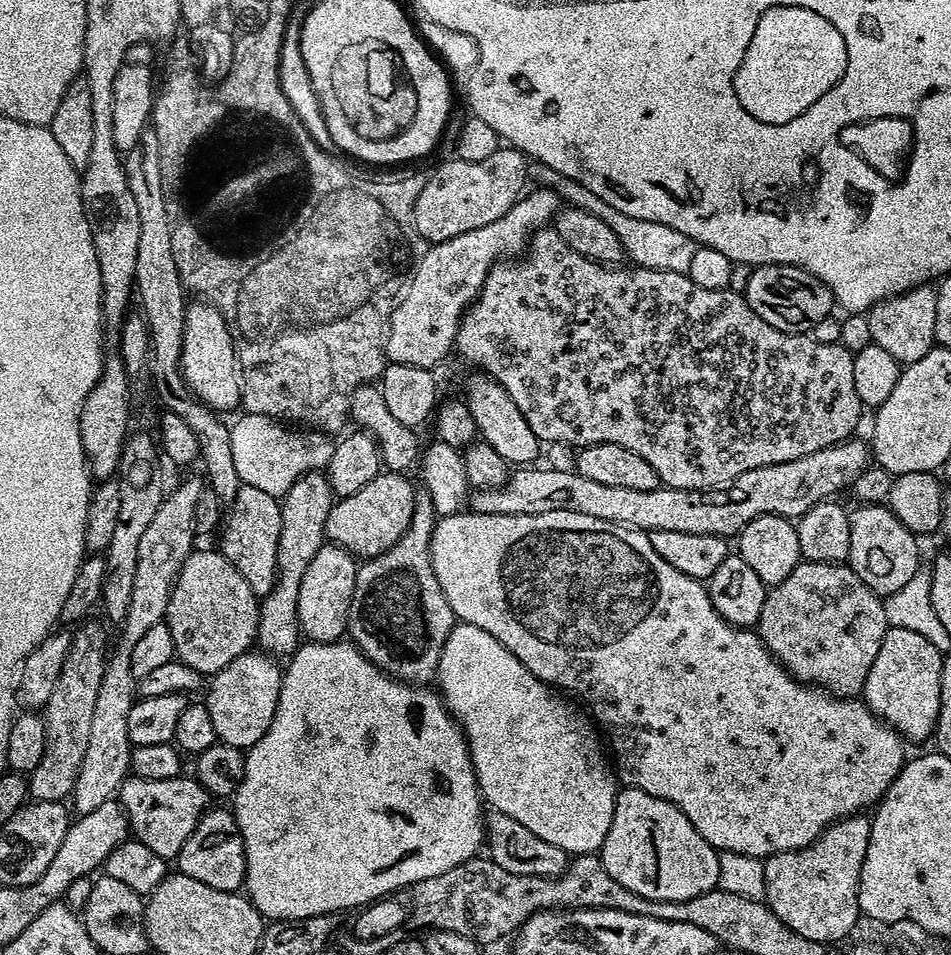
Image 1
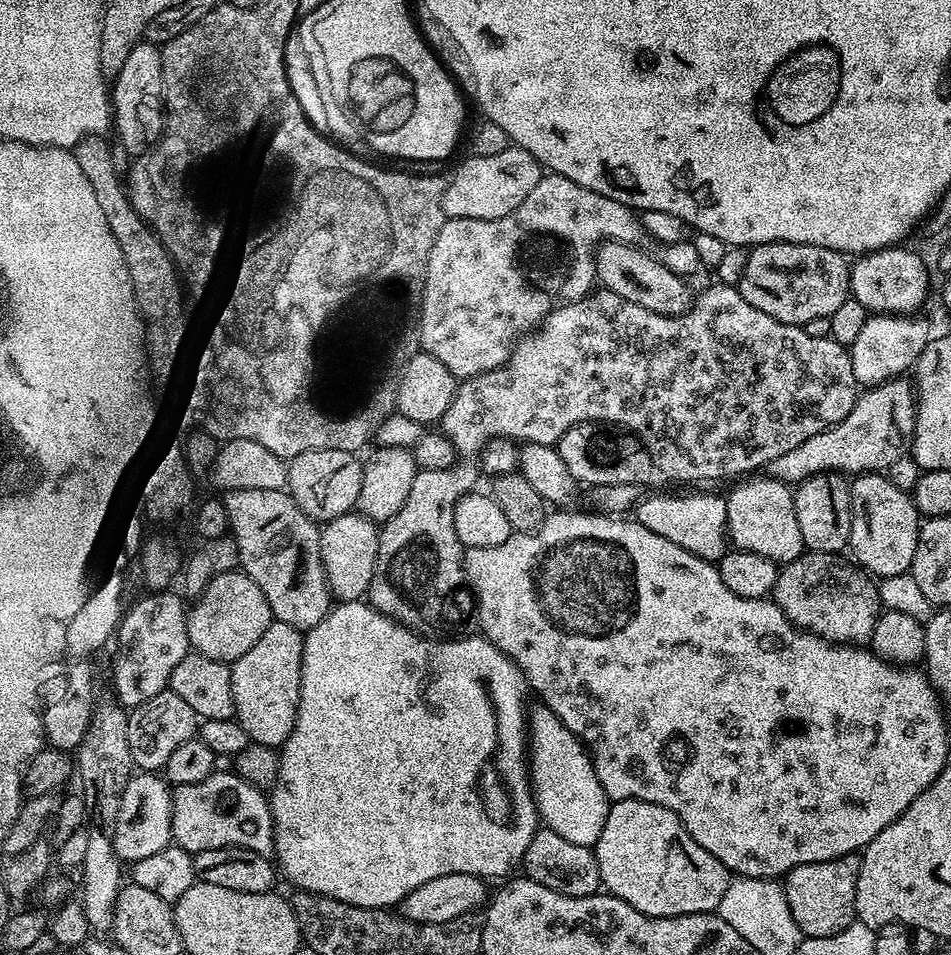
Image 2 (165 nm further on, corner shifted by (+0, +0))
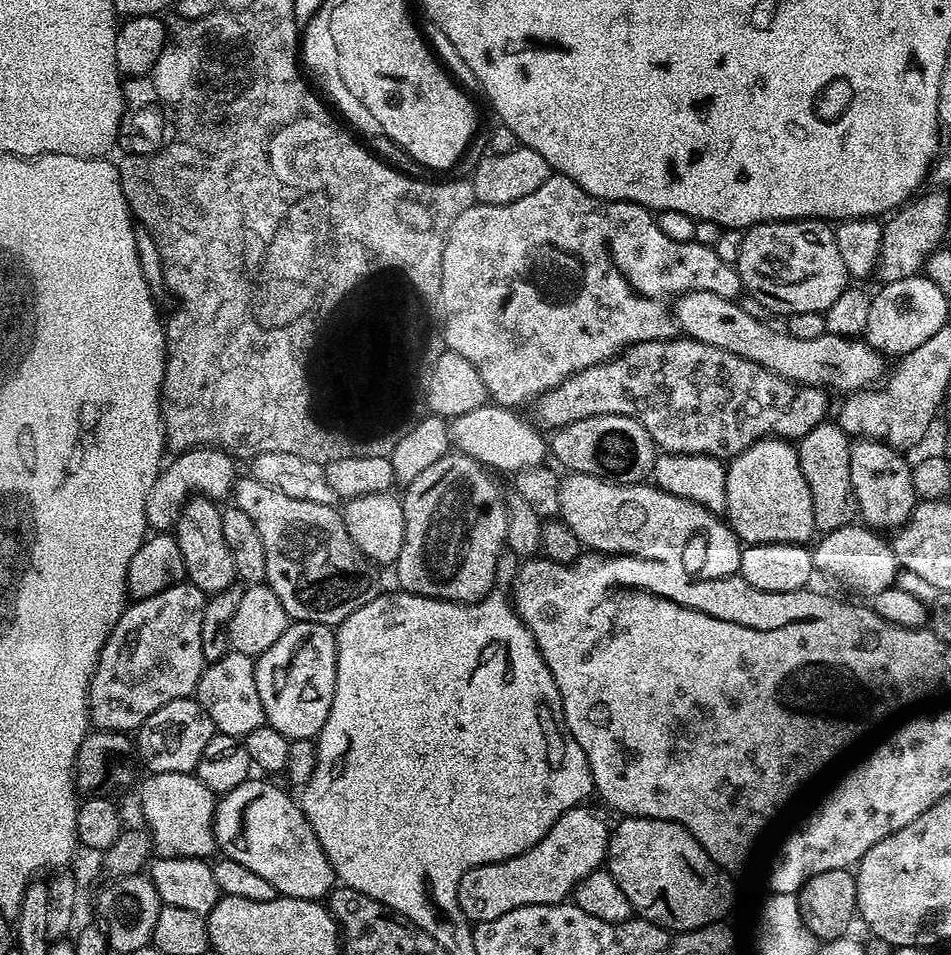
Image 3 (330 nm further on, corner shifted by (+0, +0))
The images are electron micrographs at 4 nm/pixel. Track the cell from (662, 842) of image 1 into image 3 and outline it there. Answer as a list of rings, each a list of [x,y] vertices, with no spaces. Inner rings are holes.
[[[625,816],[619,822],[621,824],[611,829],[608,838],[606,871],[612,875],[614,882],[618,882],[618,886],[622,886],[622,894],[626,894],[633,913],[639,919],[649,920],[659,928],[669,928],[672,932],[689,932],[721,919],[719,916],[732,900],[729,877],[687,830],[680,824],[658,818]]]

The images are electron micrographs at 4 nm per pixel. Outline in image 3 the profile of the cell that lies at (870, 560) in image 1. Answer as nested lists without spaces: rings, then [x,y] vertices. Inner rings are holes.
[[[857,439],[850,450],[850,486],[858,505],[858,516],[873,530],[895,530],[908,520],[918,497],[912,481],[912,464],[882,440]]]

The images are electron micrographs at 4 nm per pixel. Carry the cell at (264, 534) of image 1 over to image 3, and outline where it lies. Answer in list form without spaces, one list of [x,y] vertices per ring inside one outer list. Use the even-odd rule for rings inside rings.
[[[251,474],[241,475],[237,479],[235,498],[235,507],[246,510],[246,515],[254,521],[254,526],[258,526],[258,535],[262,537],[262,546],[266,550],[266,584],[278,596],[286,614],[293,621],[305,620],[339,626],[347,616],[354,614],[354,610],[366,606],[366,602],[372,600],[377,591],[377,565],[365,558],[358,546],[354,546],[344,525],[343,515],[333,505],[306,502],[302,498],[278,494],[278,490],[262,486],[262,482],[258,482]]]

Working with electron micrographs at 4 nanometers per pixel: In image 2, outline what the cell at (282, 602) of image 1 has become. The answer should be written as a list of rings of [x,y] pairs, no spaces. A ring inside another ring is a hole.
[[[314,450],[292,459],[288,467],[288,488],[311,520],[337,520],[359,505],[365,466],[365,461],[360,458],[357,453],[346,450]]]

